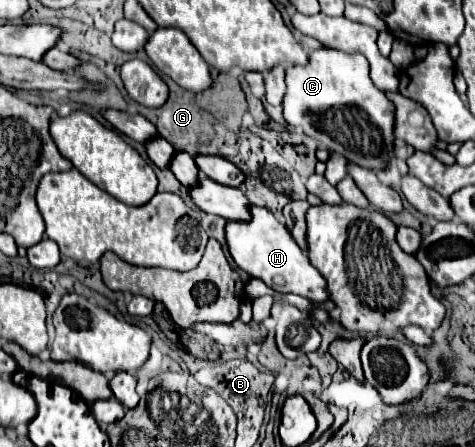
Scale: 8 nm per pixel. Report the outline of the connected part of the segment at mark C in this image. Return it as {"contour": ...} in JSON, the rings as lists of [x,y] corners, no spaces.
{"contour":[[[328,46],[310,50],[306,66],[286,68],[282,108],[288,124],[300,126],[304,134],[354,164],[378,172],[386,162],[394,160],[394,104],[374,88],[368,76],[368,60],[362,54],[348,54]]]}

